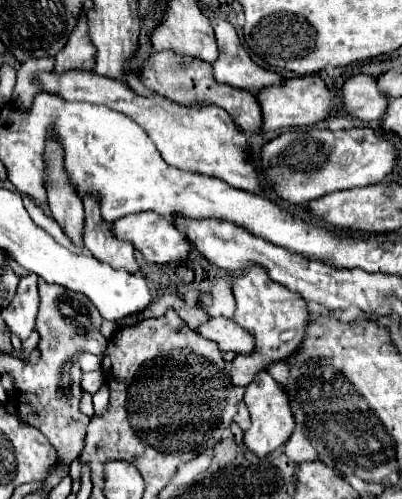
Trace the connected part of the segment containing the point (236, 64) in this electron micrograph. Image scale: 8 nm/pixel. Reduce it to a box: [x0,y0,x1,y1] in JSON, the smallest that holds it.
[212,19,284,93]

